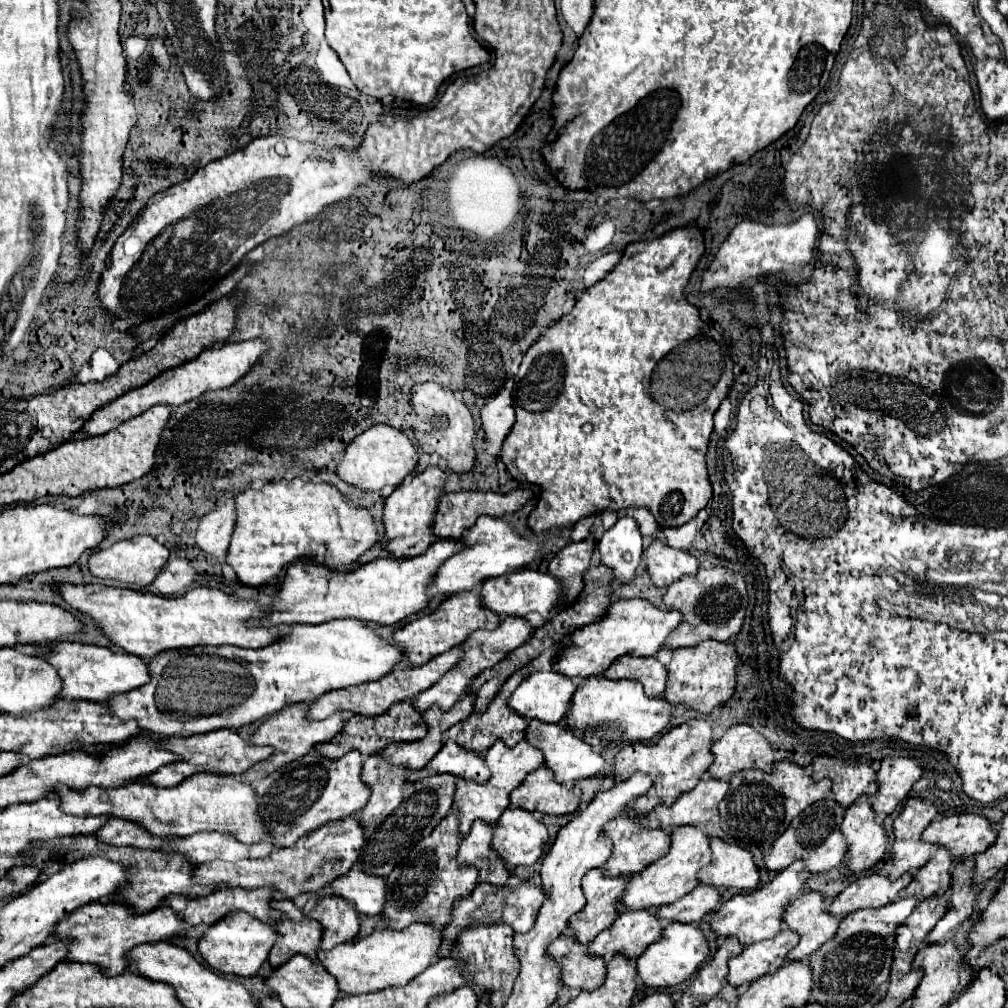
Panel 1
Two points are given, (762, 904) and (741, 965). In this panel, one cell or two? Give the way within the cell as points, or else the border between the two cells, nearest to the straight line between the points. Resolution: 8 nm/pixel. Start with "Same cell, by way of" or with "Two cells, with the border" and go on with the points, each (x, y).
Two cells, with the border (744, 946), (749, 946), (754, 944), (754, 942), (761, 942), (768, 938), (774, 938), (785, 927)

